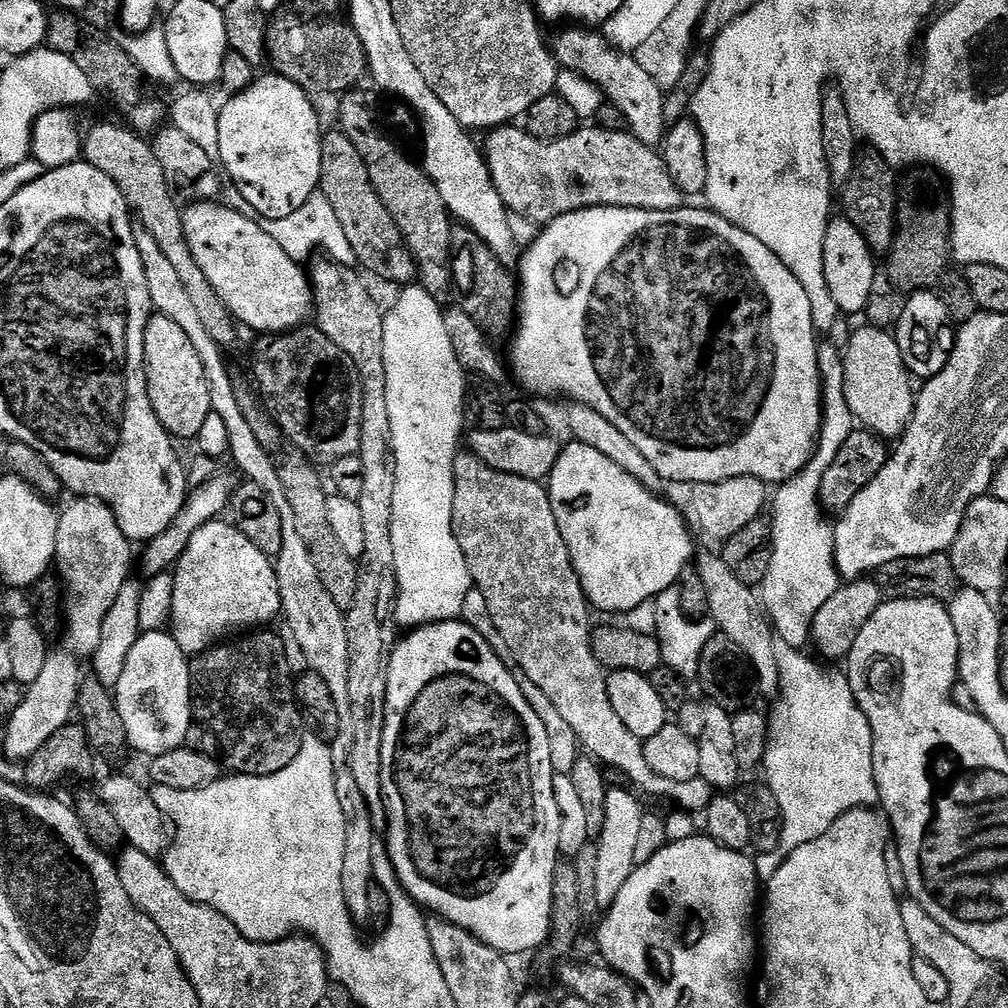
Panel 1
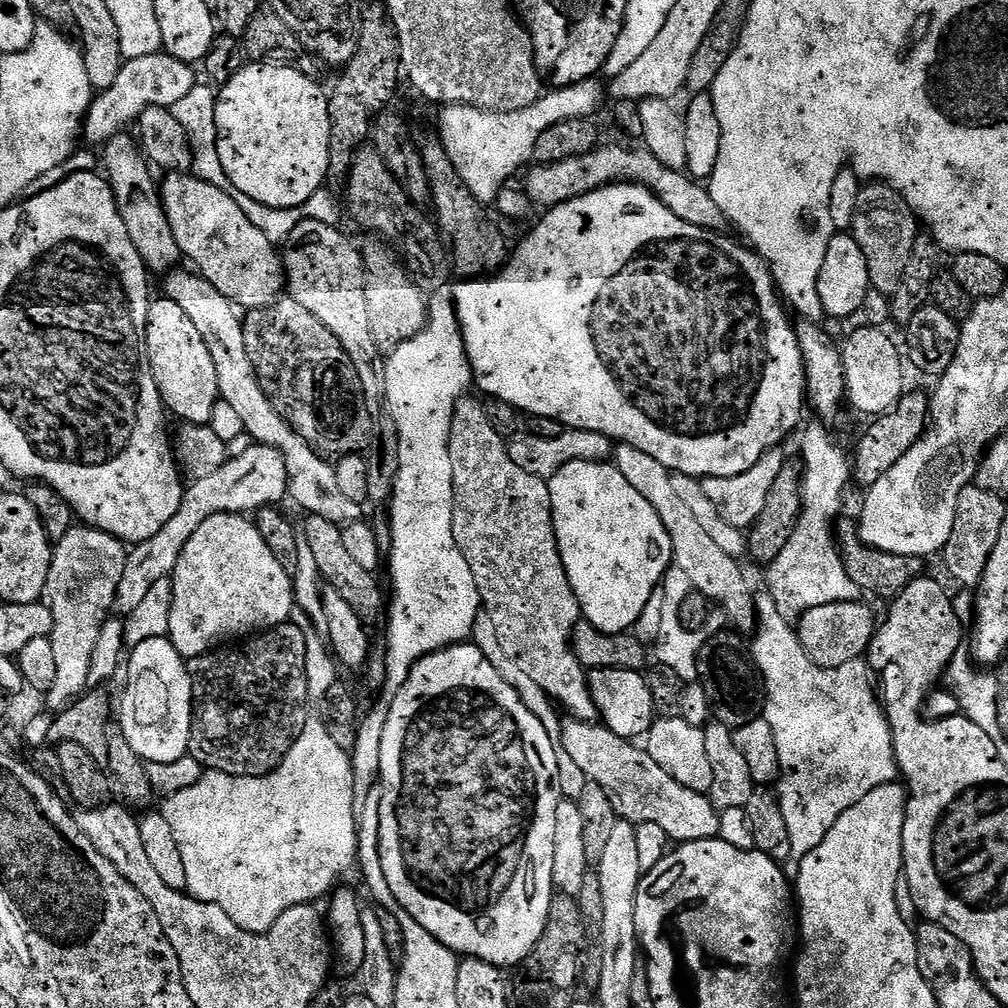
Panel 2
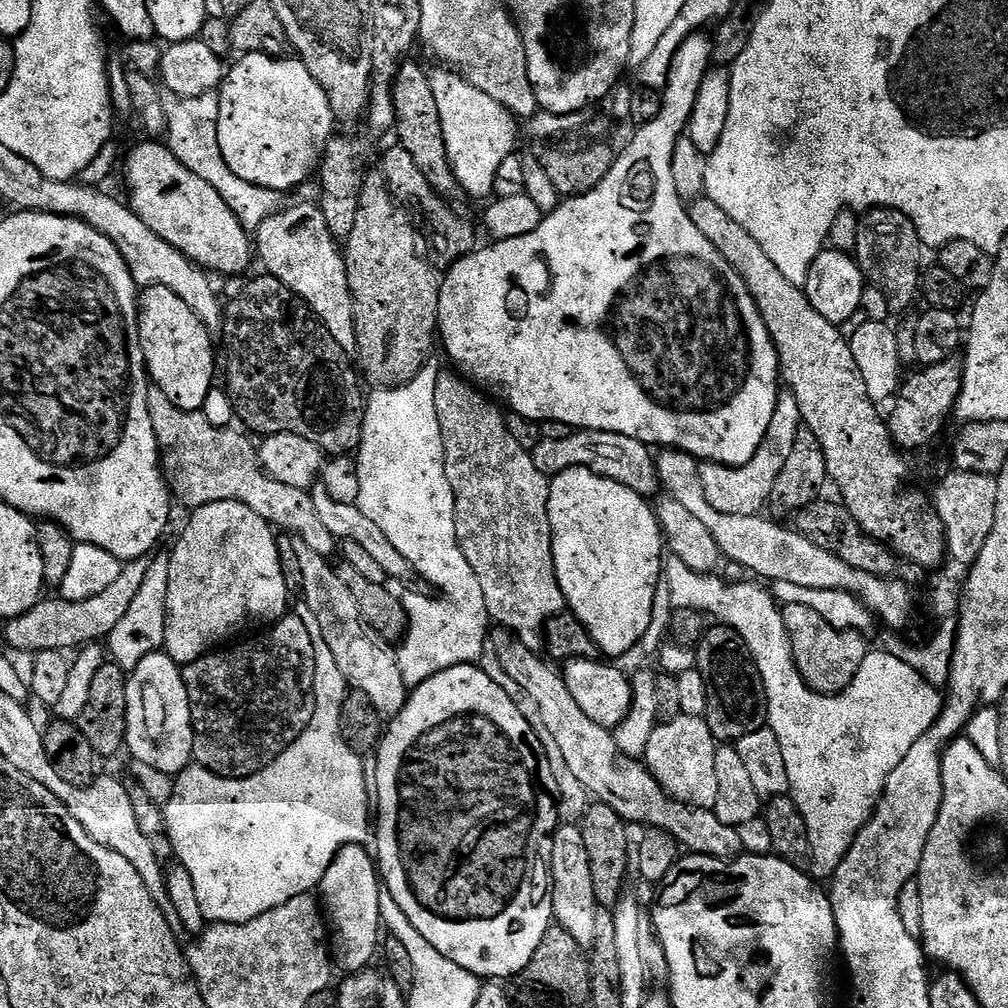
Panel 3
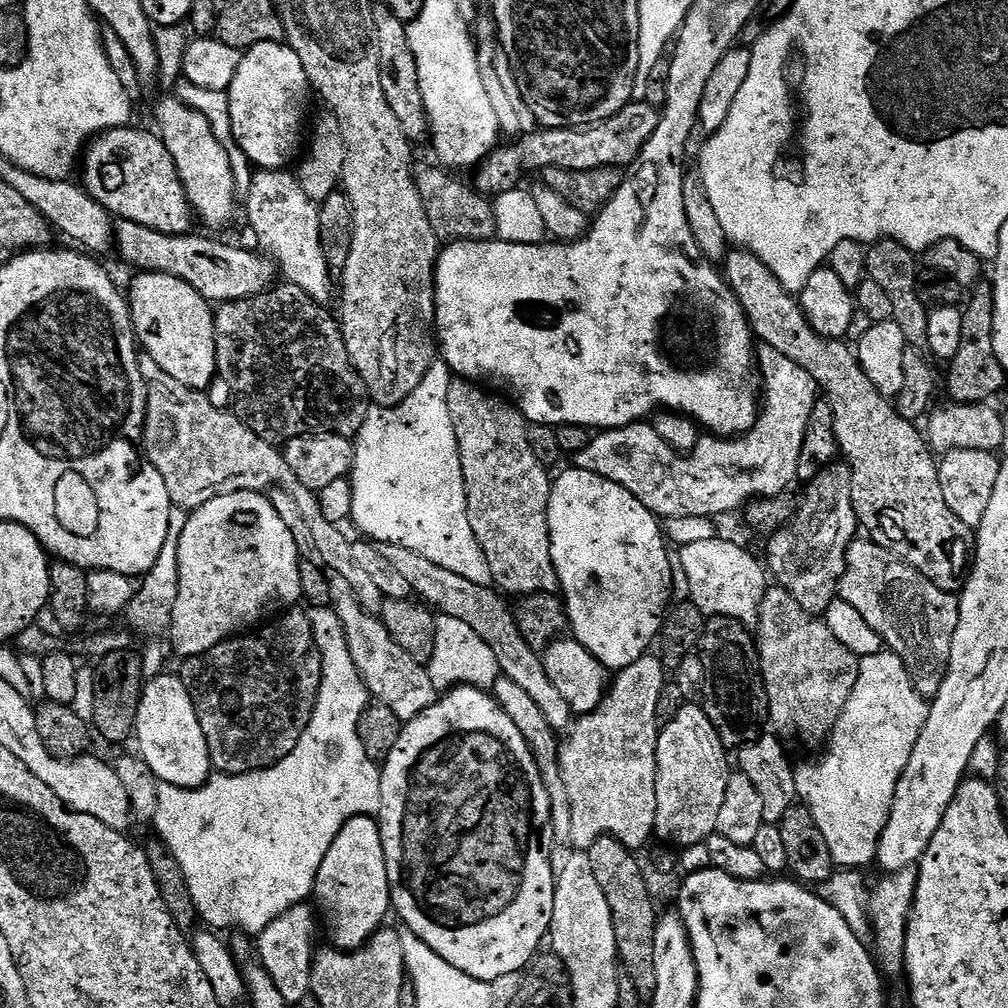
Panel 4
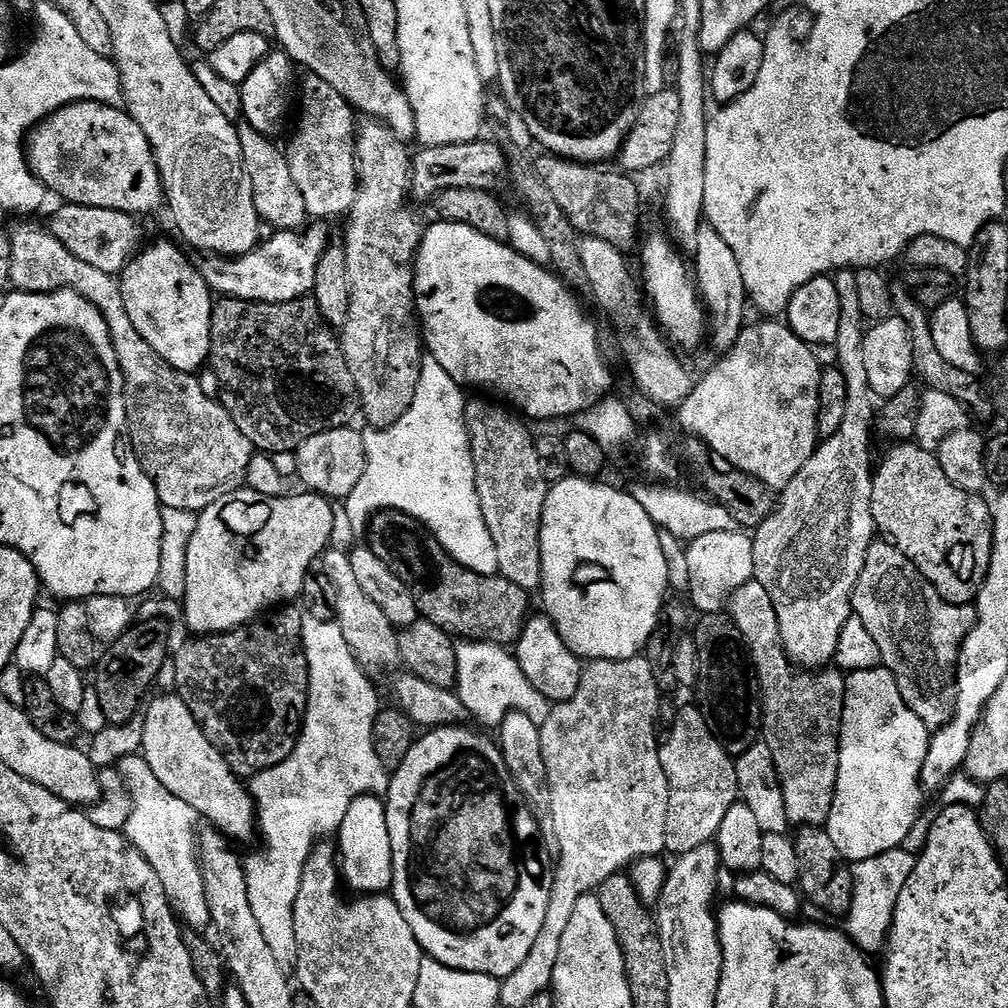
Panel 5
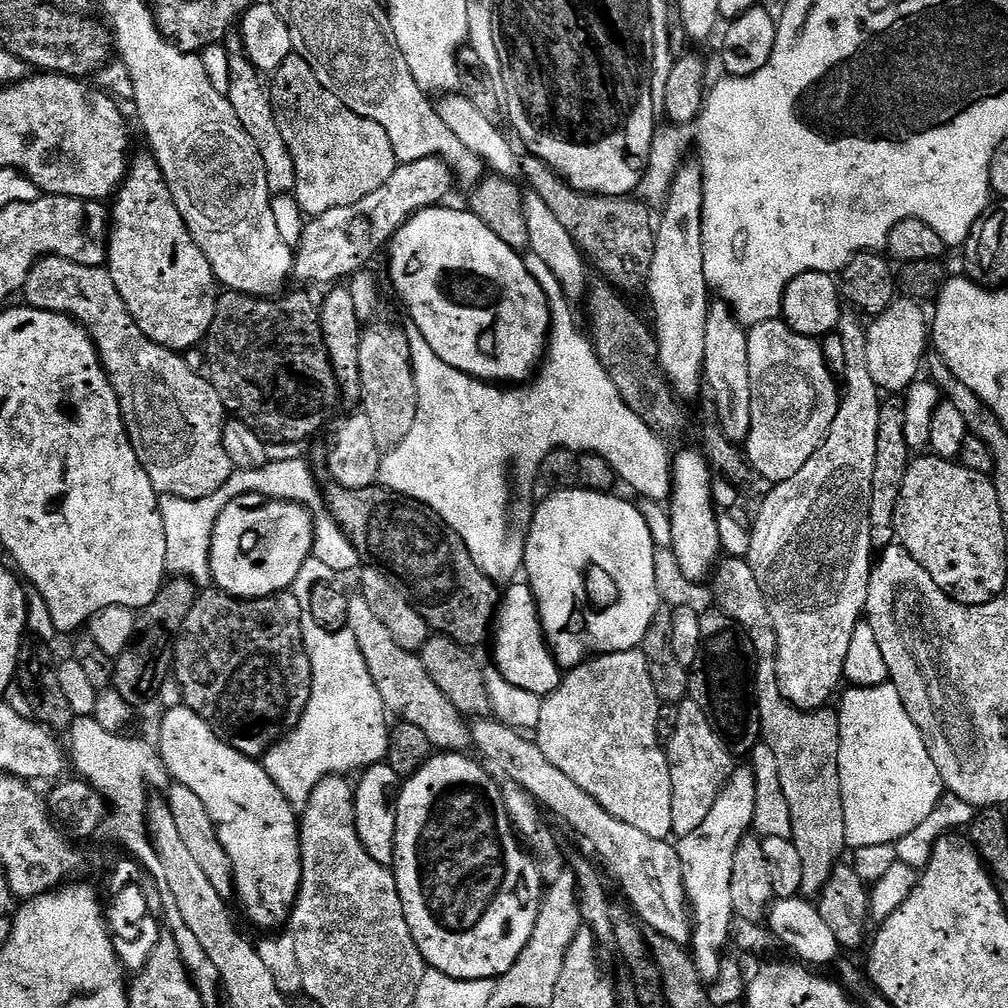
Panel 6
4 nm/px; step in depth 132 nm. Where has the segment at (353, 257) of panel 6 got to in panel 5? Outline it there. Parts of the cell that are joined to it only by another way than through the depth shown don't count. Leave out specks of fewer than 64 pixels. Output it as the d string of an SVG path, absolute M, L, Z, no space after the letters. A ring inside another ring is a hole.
M477 138L450 146L424 146L419 150L420 153L412 156L410 196L413 201L431 201L446 190L492 190L495 189L496 179L500 175L503 177L506 172L502 150L488 138ZM316 222L303 231L276 230L272 237L241 256L205 255L198 267L202 278L213 293L234 300L253 300L263 304L277 304L305 299L314 287L318 258L328 247L330 237L323 223Z

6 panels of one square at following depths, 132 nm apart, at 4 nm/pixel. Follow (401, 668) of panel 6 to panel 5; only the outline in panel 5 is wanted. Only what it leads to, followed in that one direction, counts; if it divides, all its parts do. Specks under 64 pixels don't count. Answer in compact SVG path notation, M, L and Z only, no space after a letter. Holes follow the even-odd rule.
M328 550L322 557L322 570L330 582L334 582L334 591L338 593L335 621L342 630L342 638L346 638L346 646L354 654L361 668L369 674L380 672L392 663L397 663L400 651L398 629L378 610L377 604L362 590L362 585L354 574L354 566L350 566L350 555L344 550Z

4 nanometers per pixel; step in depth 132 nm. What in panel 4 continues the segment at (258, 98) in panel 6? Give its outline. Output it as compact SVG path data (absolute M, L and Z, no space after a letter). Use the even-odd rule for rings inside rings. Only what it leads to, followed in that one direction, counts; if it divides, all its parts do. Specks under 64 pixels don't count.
M275 168L253 171L246 199L248 199L248 224L252 227L252 232L256 235L257 242L261 244L259 247L274 261L279 275L287 283L306 290L306 294L310 298L317 300L319 304L331 305L331 300L332 303L334 300L334 292L332 296L334 274L326 266L324 251L322 250L320 227L318 226L320 210L317 201L311 200L303 192L297 177L291 171L277 170Z

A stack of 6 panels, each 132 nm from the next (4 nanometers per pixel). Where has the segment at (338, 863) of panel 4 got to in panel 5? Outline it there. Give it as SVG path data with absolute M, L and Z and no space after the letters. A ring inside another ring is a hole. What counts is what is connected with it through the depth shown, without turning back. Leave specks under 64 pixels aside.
M367 794L354 798L346 818L338 829L338 863L343 881L356 894L384 894L392 887L392 847L390 830L386 822L388 813L385 801L379 795Z

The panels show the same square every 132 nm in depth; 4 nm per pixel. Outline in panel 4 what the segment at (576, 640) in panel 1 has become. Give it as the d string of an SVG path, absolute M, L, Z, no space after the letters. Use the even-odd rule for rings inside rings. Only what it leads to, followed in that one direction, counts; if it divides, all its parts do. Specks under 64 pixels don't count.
M463 378L453 379L448 385L448 409L458 442L470 530L474 530L474 538L478 538L482 554L486 554L486 562L490 562L492 584L501 593L509 597L516 596L515 598L536 596L540 592L555 593L560 583L550 554L548 529L548 503L552 493L552 480L549 469L545 468L542 462L538 462L538 458L534 458L534 450L530 450L529 421L525 420L524 415L507 399Z

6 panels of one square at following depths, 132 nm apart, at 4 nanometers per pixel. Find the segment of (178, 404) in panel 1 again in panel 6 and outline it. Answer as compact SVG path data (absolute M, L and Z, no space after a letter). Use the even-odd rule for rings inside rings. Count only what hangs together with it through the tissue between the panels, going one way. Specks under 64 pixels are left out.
M151 151L131 157L128 174L111 201L106 267L146 338L183 354L207 337L216 317L218 281L206 254L186 230Z

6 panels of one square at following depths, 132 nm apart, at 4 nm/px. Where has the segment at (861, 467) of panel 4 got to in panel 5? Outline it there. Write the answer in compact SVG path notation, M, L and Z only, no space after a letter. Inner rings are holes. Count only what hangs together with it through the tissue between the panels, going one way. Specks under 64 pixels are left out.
M896 442L889 448L892 449L885 454L884 461L881 464L879 461L872 478L872 501L870 502L870 510L876 523L877 533L883 539L891 542L902 554L906 554L906 558L910 558L910 562L914 562L914 566L935 586L942 599L951 604L971 605L980 592L980 587L986 578L988 567L990 566L990 554L992 553L992 510L989 501L984 501L983 499L985 497L983 495L967 492L956 486L954 482L950 482L950 478L946 478L946 474L942 470L940 459L937 458L936 453L922 450L920 445L915 442Z

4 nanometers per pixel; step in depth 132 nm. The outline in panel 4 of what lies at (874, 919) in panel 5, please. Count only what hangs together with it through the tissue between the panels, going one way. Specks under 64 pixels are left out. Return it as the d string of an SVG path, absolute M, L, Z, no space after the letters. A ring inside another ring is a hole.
M915 865L904 867L898 872L882 876L876 888L876 906L872 903L872 894L866 889L864 874L857 869L839 869L832 876L815 885L816 896L834 906L854 930L856 937L866 940L870 934L870 916L877 912L880 921L876 924L876 948L874 944L874 959L881 975L890 978L900 978L904 970L905 930L908 929L908 918L912 912L913 896L916 893L918 870Z

